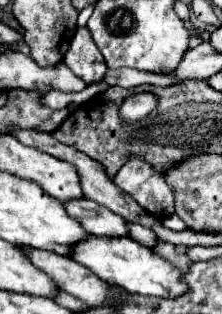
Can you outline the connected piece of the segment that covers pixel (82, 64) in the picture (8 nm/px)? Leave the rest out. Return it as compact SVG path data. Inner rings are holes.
M78 28L72 44L64 56L64 64L82 80L86 80L88 84L96 84L102 80L102 76L106 74L108 66L100 54L100 50L96 48L94 40L90 38L90 32L84 28Z

